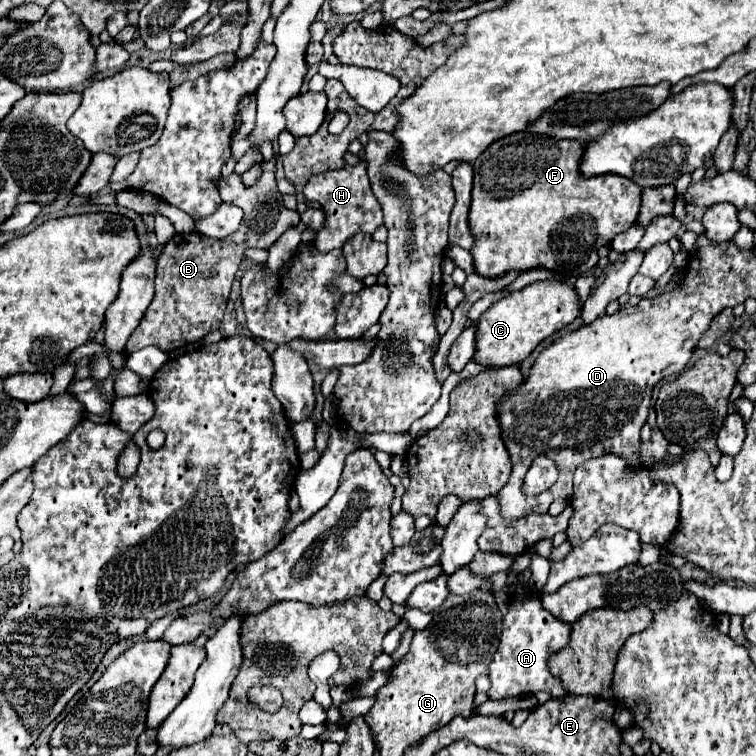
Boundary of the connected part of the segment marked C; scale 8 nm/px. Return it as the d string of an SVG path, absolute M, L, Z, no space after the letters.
M559 280L533 282L511 296L495 302L477 320L477 352L475 360L485 366L511 366L521 364L539 342L551 334L567 328L581 312L581 300L577 290Z

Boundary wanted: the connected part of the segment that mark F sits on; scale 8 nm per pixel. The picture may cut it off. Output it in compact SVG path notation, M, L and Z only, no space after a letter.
M517 132L517 136L505 136L505 140L497 140L497 144L493 144L493 148L489 148L489 152L483 152L477 160L475 160L475 180L473 180L473 202L471 202L471 212L469 212L469 226L475 234L475 248L471 250L473 260L475 260L475 270L481 276L501 276L503 272L509 270L531 270L537 266L555 270L565 274L567 278L577 278L587 274L599 260L597 250L601 246L609 246L611 240L625 232L625 228L633 226L639 210L641 210L641 188L637 188L637 184L633 184L633 180L625 180L625 176L613 176L613 174L605 174L605 176L581 176L581 172L577 172L577 168L581 166L581 150L585 146L577 140L557 140L545 134L531 134L531 132Z

